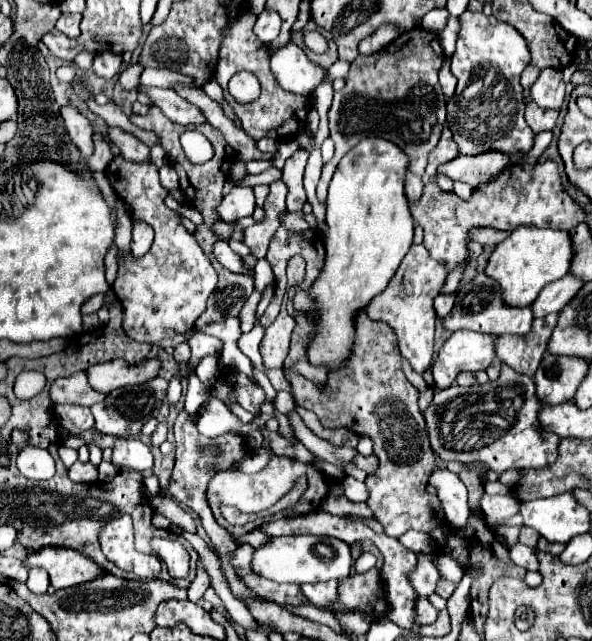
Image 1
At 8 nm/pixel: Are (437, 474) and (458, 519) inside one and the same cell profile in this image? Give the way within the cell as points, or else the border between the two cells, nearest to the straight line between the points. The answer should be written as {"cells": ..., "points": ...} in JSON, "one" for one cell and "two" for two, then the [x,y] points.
{"cells":"one","points":[[450,497]]}

